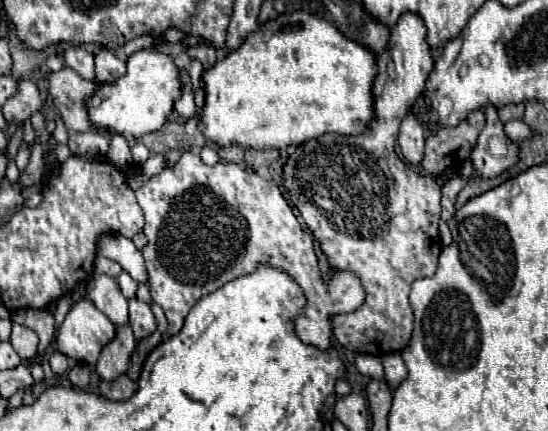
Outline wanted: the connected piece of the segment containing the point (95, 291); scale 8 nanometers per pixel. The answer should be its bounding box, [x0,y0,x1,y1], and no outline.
[87,274,129,326]

